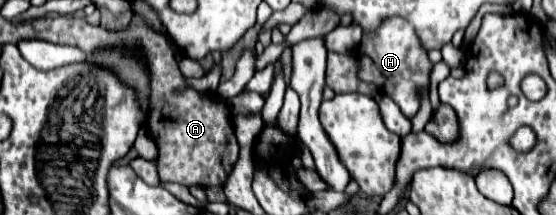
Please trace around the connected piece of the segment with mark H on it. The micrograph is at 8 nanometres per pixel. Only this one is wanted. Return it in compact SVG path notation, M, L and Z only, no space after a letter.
M388 17L380 23L378 29L362 35L362 41L358 45L358 55L360 55L358 79L374 83L380 93L388 95L400 107L400 111L408 119L412 119L420 109L422 101L420 89L430 87L430 71L432 71L428 51L420 45L414 27L400 17Z

